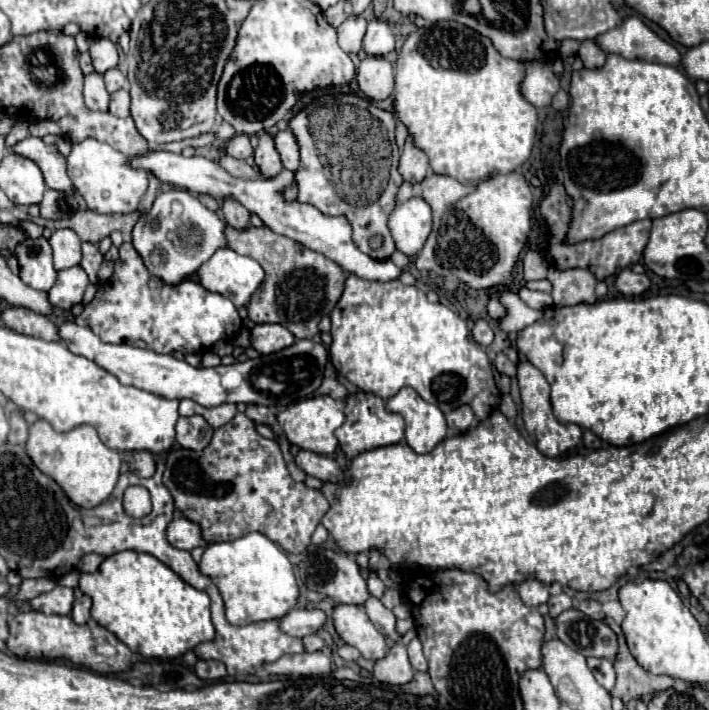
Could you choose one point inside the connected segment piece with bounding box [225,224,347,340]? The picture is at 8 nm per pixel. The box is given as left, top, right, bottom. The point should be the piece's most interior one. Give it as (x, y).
(301, 286)

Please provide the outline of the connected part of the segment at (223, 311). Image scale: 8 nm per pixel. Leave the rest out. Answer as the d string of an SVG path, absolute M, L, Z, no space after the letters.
M131 242L121 244L113 276L107 282L99 282L95 298L75 322L91 328L103 342L135 344L151 348L157 354L205 352L211 350L215 342L233 338L241 328L241 318L229 298L207 292L195 280L183 280L173 286L165 284L149 274Z

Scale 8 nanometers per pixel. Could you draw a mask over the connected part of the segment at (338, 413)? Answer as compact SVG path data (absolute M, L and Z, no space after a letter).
M313 396L279 412L277 422L291 444L303 450L311 450L315 454L333 454L333 450L337 448L337 438L333 432L345 422L345 414L343 404L339 400L333 400L331 396Z

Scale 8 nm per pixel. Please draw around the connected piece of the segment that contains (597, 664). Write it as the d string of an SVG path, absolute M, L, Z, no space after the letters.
M587 658L587 662L591 664L591 672L595 676L595 680L605 688L611 690L615 686L615 670L613 670L613 662L605 660L605 658Z

